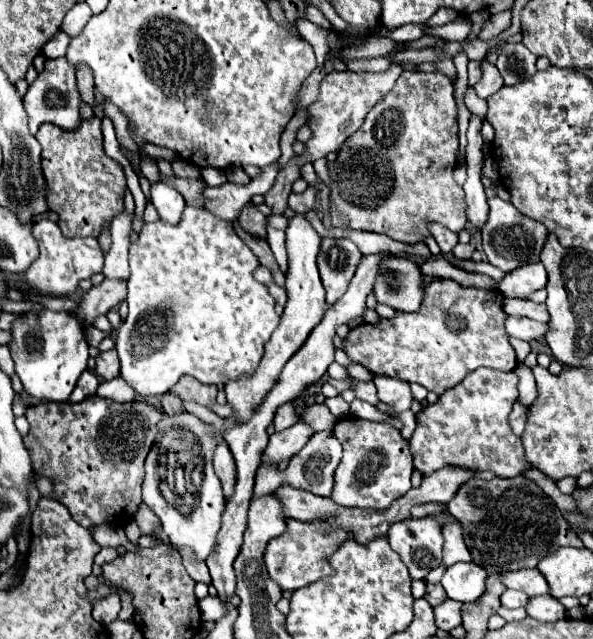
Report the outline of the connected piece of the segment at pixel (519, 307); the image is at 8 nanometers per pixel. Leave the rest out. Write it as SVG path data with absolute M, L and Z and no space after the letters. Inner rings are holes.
M505 298L505 300L503 300L503 310L505 310L509 316L527 316L527 318L533 318L533 320L543 322L543 324L549 320L545 304L537 304L537 302L531 302L531 300Z

